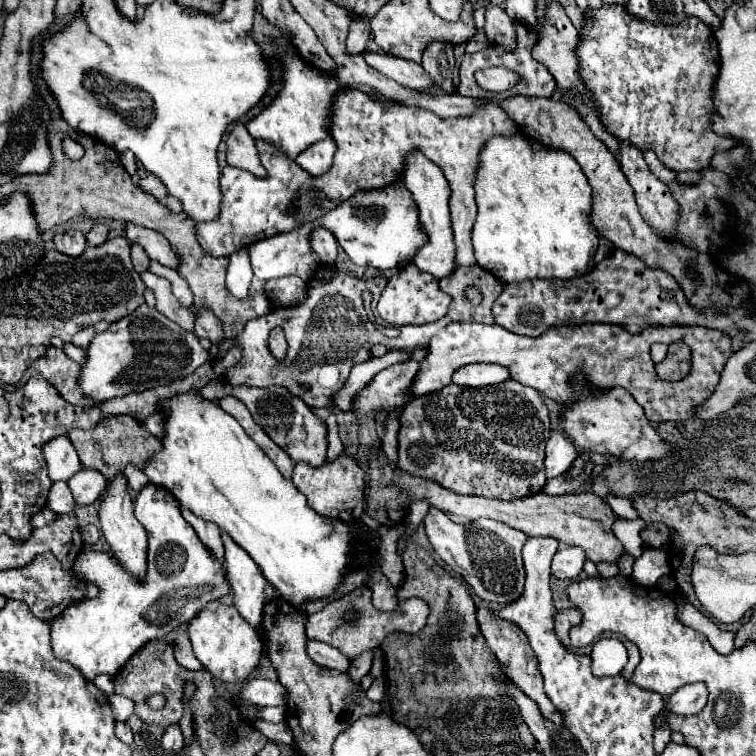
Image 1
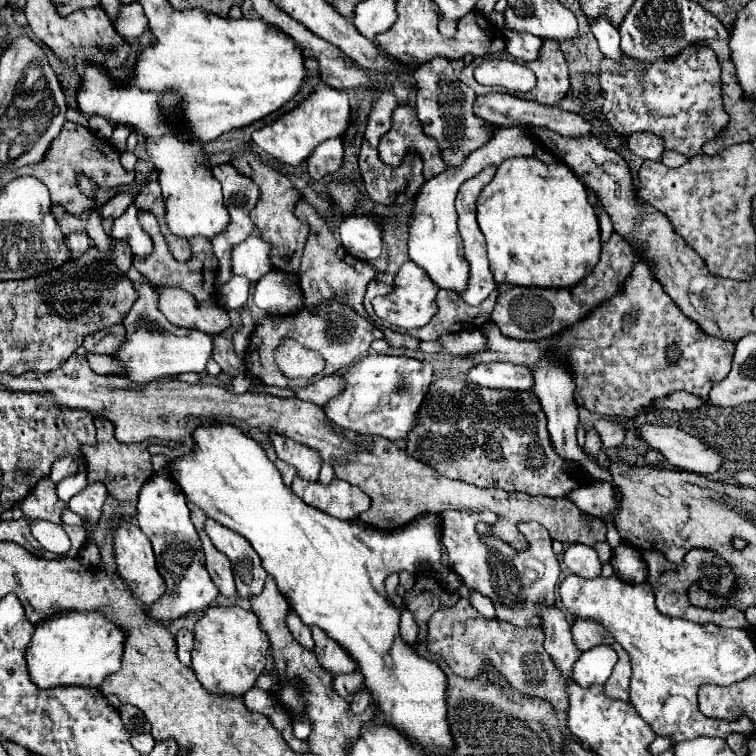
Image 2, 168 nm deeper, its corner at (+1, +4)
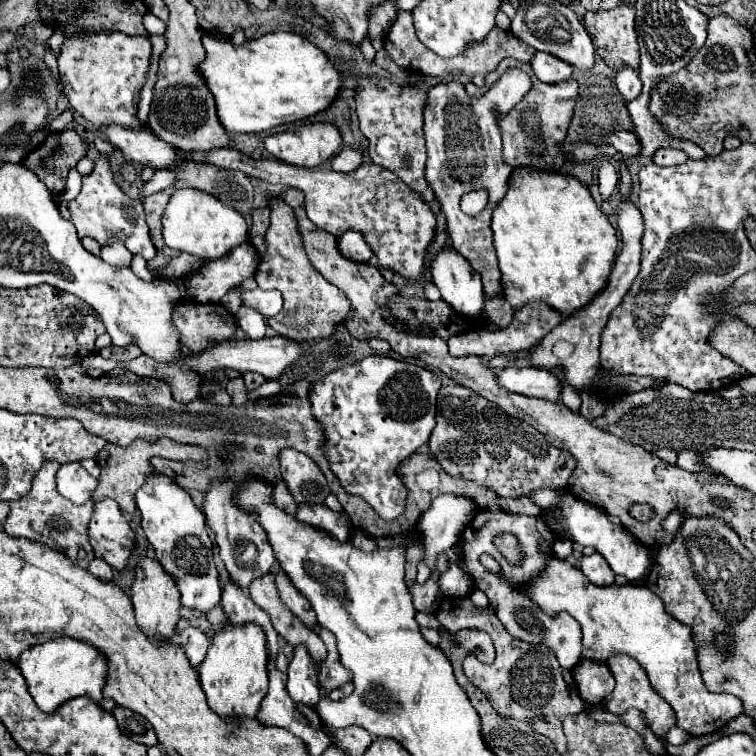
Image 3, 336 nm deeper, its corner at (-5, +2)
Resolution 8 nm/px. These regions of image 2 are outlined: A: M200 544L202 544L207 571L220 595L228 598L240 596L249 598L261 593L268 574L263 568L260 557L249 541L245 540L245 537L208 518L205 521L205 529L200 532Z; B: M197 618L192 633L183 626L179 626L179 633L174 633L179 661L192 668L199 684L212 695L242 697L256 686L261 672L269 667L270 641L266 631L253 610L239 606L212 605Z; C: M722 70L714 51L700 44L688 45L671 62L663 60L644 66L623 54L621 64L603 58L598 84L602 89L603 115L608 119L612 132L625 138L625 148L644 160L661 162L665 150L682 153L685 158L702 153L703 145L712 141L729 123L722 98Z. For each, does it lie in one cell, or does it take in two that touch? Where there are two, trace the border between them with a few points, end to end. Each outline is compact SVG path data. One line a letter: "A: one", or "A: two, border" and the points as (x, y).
A: two, border (204, 529), (212, 544), (228, 558), (235, 588), (239, 596)
B: two, border (193, 632), (192, 649), (190, 665)
C: two, border (624, 137), (635, 131), (652, 132), (661, 138), (665, 149)

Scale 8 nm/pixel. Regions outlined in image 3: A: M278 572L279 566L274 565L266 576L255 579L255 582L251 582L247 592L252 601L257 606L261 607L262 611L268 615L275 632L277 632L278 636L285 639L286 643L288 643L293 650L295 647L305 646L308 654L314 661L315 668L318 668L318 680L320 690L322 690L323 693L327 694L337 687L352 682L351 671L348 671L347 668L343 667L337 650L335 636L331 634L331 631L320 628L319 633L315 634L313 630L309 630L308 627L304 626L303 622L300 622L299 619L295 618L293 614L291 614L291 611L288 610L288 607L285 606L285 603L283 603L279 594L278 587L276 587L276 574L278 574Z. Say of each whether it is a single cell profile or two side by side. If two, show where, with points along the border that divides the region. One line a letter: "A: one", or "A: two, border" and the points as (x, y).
A: two, border (318, 633), (326, 649), (326, 655), (320, 664), (320, 668)

